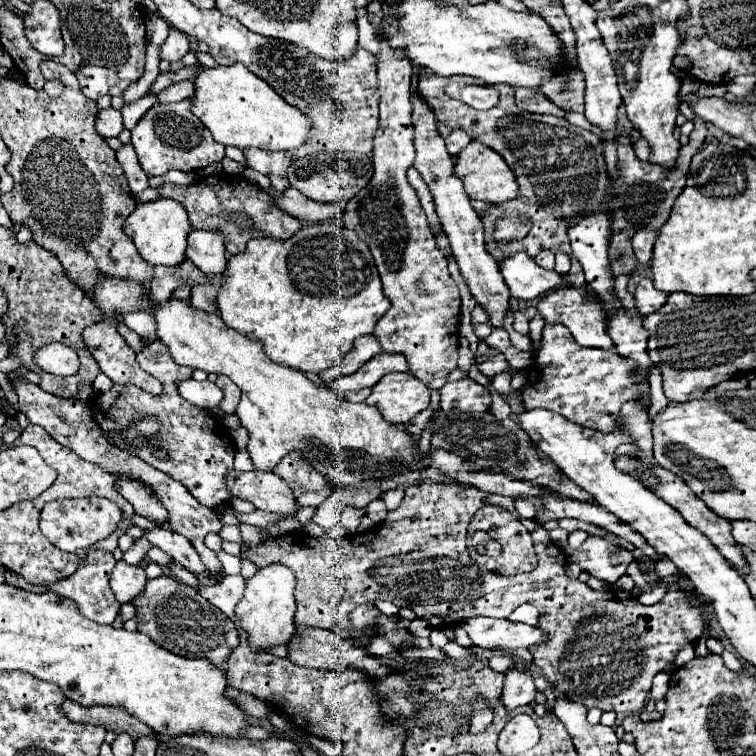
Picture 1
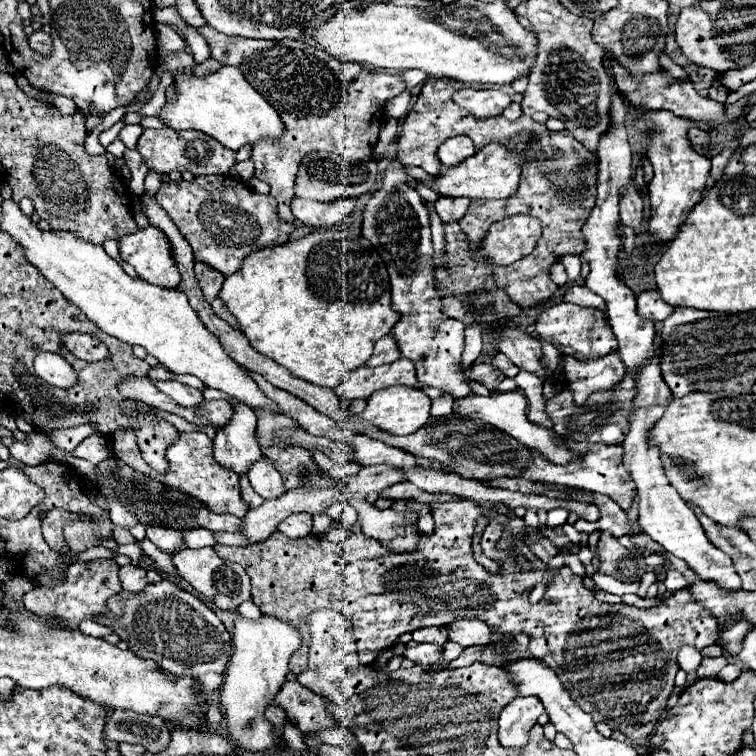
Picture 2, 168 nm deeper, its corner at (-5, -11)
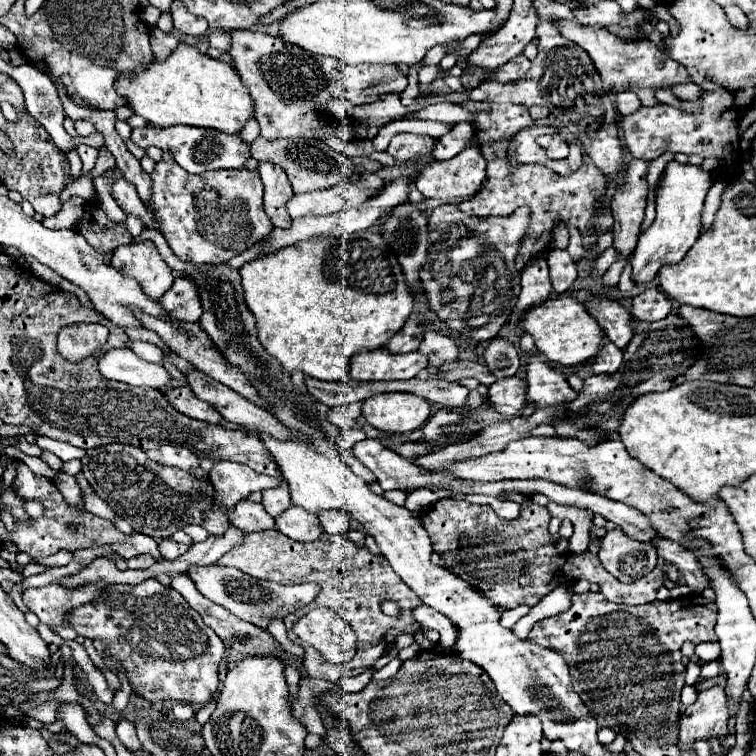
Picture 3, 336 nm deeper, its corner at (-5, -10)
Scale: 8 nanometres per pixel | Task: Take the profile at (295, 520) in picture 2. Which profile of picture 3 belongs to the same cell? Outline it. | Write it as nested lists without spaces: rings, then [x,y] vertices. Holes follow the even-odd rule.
[[[295,505],[283,511],[275,519],[275,525],[283,535],[287,535],[289,539],[297,539],[297,541],[317,541],[323,535],[317,515],[303,511],[301,507],[295,507]]]

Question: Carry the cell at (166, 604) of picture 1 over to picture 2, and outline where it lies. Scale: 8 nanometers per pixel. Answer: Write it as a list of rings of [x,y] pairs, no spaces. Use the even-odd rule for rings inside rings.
[[[165,578],[159,584],[147,584],[139,594],[123,590],[109,602],[109,614],[103,618],[103,624],[113,628],[121,640],[127,640],[133,654],[155,660],[161,670],[175,676],[199,680],[199,690],[209,692],[221,686],[233,650],[231,634],[201,598]]]

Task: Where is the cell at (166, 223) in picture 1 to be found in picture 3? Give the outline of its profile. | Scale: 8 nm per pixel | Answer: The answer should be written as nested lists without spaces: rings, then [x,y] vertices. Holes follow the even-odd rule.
[[[151,241],[117,247],[111,257],[111,265],[119,267],[119,271],[127,271],[127,275],[131,275],[143,291],[151,295],[151,299],[159,299],[175,279],[173,271],[161,259]]]

